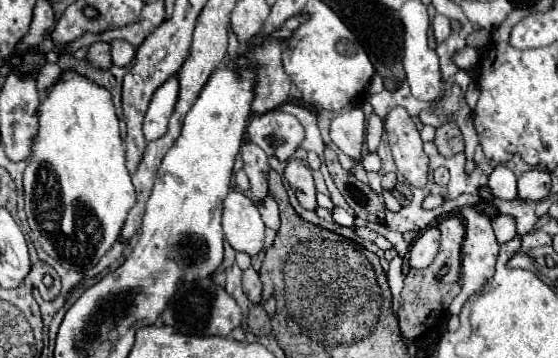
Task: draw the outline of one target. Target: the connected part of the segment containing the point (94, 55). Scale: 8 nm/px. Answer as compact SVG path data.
M99 41L99 43L93 43L91 47L89 47L91 51L87 51L87 63L91 65L91 67L95 67L95 69L109 69L113 63L111 63L111 45L107 45L107 43L103 43L103 41Z

